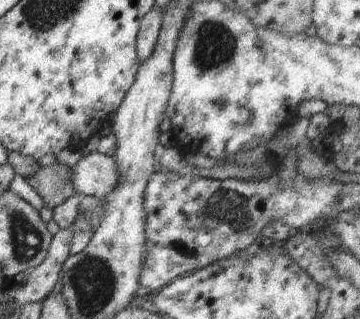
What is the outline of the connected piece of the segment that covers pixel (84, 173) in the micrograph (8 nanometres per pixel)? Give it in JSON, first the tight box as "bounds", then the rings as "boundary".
{"bounds":[71,151,120,199],"boundary":[[[97,151],[82,157],[71,169],[73,185],[82,196],[105,199],[120,180],[116,159]]]}

